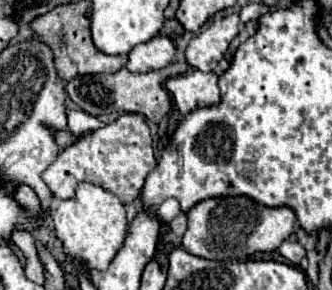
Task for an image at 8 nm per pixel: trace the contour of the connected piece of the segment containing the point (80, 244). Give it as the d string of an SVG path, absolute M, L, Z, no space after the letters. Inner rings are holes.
M80 182L76 186L76 196L62 200L58 210L52 214L52 220L64 252L76 260L84 260L86 266L96 270L106 270L110 266L128 232L126 208L118 196L90 182Z

